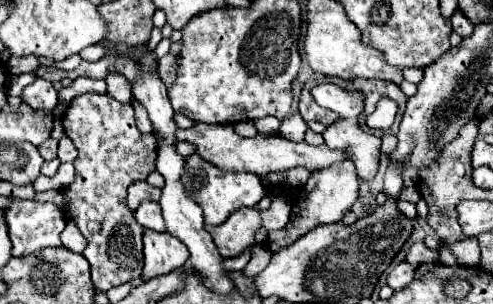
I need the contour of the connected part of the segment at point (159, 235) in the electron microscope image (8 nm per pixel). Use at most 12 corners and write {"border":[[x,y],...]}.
{"border":[[144,230],[144,280],[180,270],[186,246]]}

